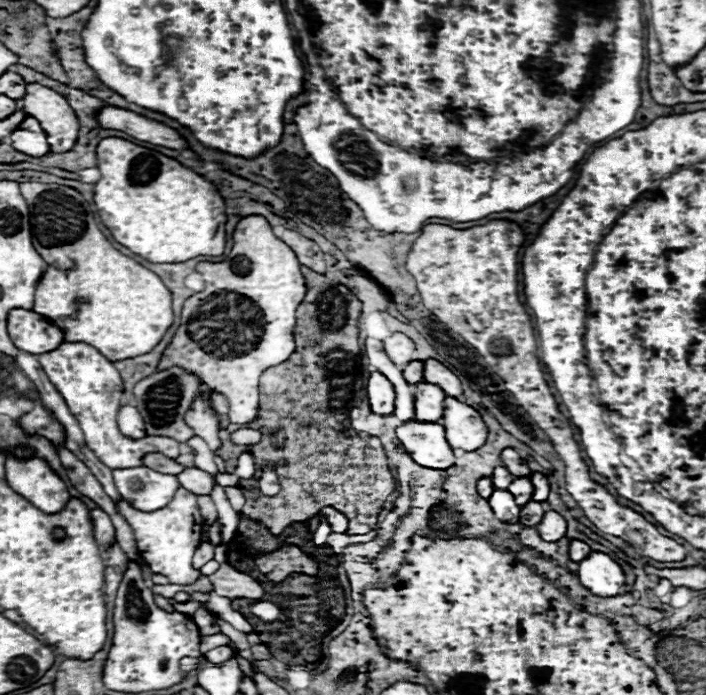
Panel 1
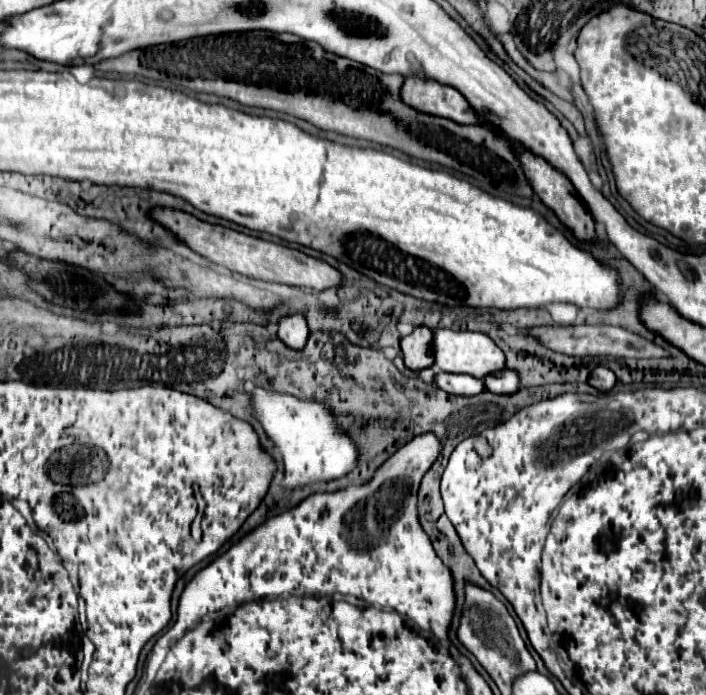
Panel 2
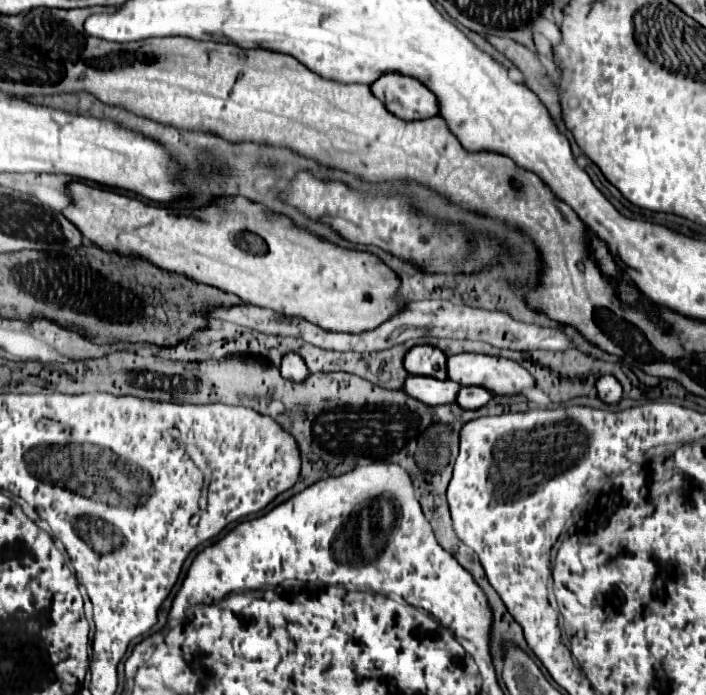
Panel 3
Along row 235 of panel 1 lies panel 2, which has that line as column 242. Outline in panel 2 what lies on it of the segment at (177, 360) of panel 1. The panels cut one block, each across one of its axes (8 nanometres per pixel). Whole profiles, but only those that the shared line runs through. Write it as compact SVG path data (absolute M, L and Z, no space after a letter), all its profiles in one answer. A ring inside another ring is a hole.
M154 208L152 218L158 220L160 224L164 224L166 228L170 228L174 234L178 234L178 238L196 254L208 258L214 264L222 264L222 266L226 266L234 272L240 272L244 276L250 276L250 278L292 284L292 286L308 286L314 290L336 288L342 280L338 270L334 270L332 266L328 266L322 260L306 256L300 250L292 250L292 248L286 248L286 246L280 246L274 242L252 238L252 236L246 236L242 232L236 232L236 230L230 230L224 226L208 224L208 222L202 222L186 212L180 212L180 210Z

